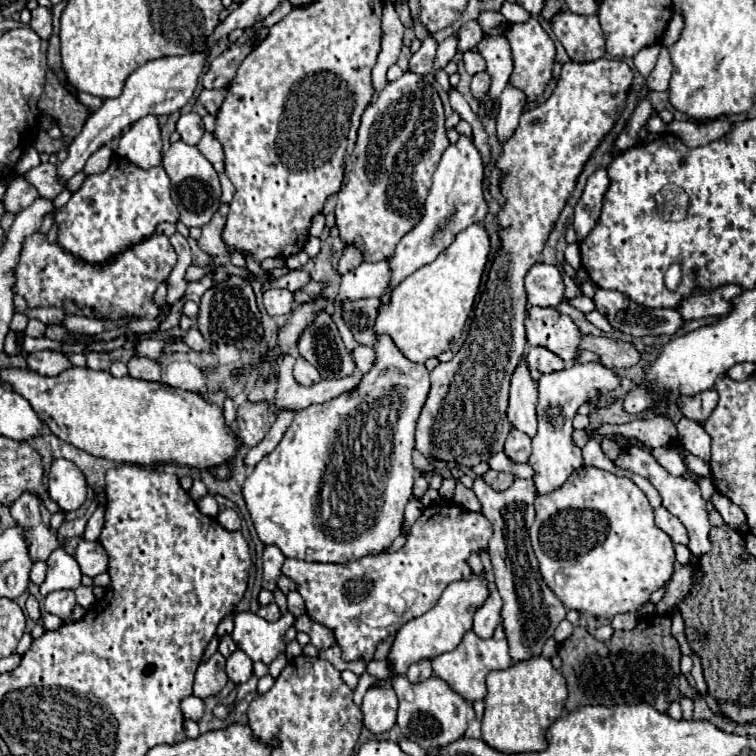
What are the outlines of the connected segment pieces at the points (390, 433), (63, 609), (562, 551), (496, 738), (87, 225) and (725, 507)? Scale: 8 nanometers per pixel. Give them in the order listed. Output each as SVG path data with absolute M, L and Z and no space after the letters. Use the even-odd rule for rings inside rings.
M381 334L377 338L377 346L375 346L375 362L373 368L361 376L361 382L357 388L343 392L341 396L325 402L325 404L313 404L301 412L295 414L295 420L291 422L291 426L287 428L283 440L277 444L277 448L267 454L255 468L253 472L247 476L241 492L247 504L247 510L253 518L257 536L261 538L263 544L275 544L277 548L281 548L281 552L287 558L299 558L299 560L307 560L307 562L323 562L323 564L347 564L347 562L355 562L363 556L369 554L381 554L385 550L391 548L393 540L401 534L401 524L403 524L403 510L409 502L409 498L413 496L413 476L415 476L415 468L411 464L411 454L413 454L413 440L415 440L415 424L417 418L421 414L421 408L427 400L429 394L429 370L425 368L425 364L413 364L411 360L407 360L401 350L395 346L395 342L387 336Z
M55 590L45 598L45 610L59 618L71 616L75 606L75 592L73 590Z
M583 466L575 470L561 488L537 496L535 512L537 516L529 532L539 560L539 570L555 596L571 610L591 614L595 618L613 618L621 612L635 612L649 600L651 592L669 582L673 574L673 542L655 526L649 500L629 478L619 478L611 472Z
M533 656L529 660L515 662L507 670L489 672L481 738L499 752L541 752L547 748L547 728L563 714L565 698L565 678L545 656Z
M113 156L105 172L87 176L83 186L53 216L53 224L59 228L57 244L77 260L93 266L109 264L121 252L153 236L161 222L177 220L179 210L171 200L165 170L161 166L141 170L121 156Z
M715 492L715 494L711 496L711 502L713 502L715 510L723 516L723 520L725 520L727 526L731 526L731 528L735 528L735 530L739 530L739 532L745 532L745 530L747 530L743 510L741 510L739 506L735 506L729 498L725 498L723 494Z

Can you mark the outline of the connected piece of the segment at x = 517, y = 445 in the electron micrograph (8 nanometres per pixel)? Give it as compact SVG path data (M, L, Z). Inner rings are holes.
M513 428L509 432L509 436L507 436L507 442L505 442L505 454L515 464L527 464L529 456L531 456L531 440L529 440L529 436L525 436L523 432L517 432Z

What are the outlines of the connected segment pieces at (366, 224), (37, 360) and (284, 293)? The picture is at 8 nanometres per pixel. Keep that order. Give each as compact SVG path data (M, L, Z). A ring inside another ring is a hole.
M447 36L439 48L433 62L433 70L425 76L421 74L409 74L405 72L399 80L389 82L377 100L369 104L361 118L359 126L359 138L353 150L353 156L349 158L349 164L345 168L345 178L341 184L341 190L337 194L337 226L339 236L345 244L353 244L363 252L365 262L379 262L387 260L393 254L393 248L399 244L399 240L421 220L423 204L427 198L427 192L431 188L431 176L441 160L441 154L449 146L449 140L445 136L445 114L439 94L435 92L435 74L443 66L447 66L453 56L457 54L457 36Z
M39 350L27 354L27 366L43 376L55 376L63 372L65 368L71 368L71 362L65 354L53 352L53 350Z
M267 290L263 294L263 306L273 318L289 314L293 308L293 294L289 290Z

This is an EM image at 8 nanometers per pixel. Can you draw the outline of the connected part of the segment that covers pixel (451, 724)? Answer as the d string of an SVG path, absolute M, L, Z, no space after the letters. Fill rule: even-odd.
M395 676L391 680L391 684L399 698L397 726L411 742L419 744L421 748L445 746L445 744L461 738L465 734L469 720L475 716L473 706L439 676L431 676L417 684L409 682L407 676Z

